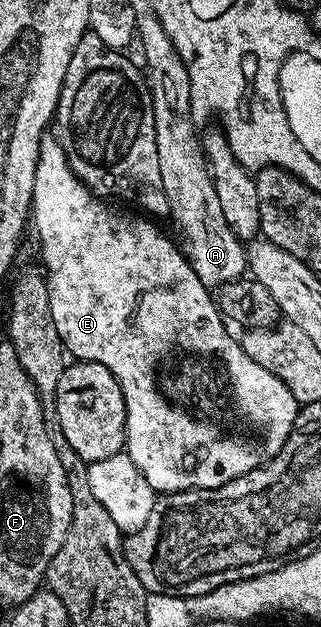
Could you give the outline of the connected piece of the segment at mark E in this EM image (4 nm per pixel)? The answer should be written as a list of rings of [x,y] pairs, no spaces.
[[[43,138],[40,142],[40,150],[38,151],[38,165],[36,166],[36,178],[34,179],[34,198],[32,201],[32,224],[34,220],[34,228],[38,231],[38,240],[42,243],[42,261],[41,267],[44,269],[46,285],[48,286],[48,302],[52,306],[52,322],[56,322],[56,334],[60,334],[62,339],[62,347],[67,353],[70,352],[71,357],[78,360],[91,360],[92,362],[100,362],[100,366],[108,366],[108,370],[112,370],[112,374],[116,378],[116,382],[120,386],[120,390],[124,394],[124,402],[126,403],[126,442],[124,445],[125,455],[132,458],[132,462],[140,470],[140,474],[144,474],[144,478],[148,482],[148,486],[152,486],[155,493],[165,494],[170,492],[192,491],[194,488],[216,488],[224,486],[225,483],[244,475],[253,468],[260,468],[262,464],[273,459],[275,455],[284,446],[289,438],[290,432],[294,428],[299,418],[300,405],[298,399],[292,394],[292,390],[288,390],[288,386],[284,386],[284,382],[280,382],[280,378],[276,378],[276,374],[268,374],[268,370],[264,370],[264,366],[252,362],[252,358],[248,358],[248,354],[244,354],[242,345],[237,335],[230,336],[231,329],[228,327],[227,321],[224,319],[221,312],[218,311],[218,305],[215,297],[212,295],[211,289],[207,288],[204,282],[200,282],[200,278],[196,278],[196,270],[192,270],[190,261],[187,260],[185,251],[177,243],[174,244],[157,228],[153,219],[147,218],[145,215],[137,214],[133,216],[130,212],[117,212],[114,208],[109,208],[106,205],[105,199],[99,198],[79,180],[78,175],[70,168],[68,158],[64,154],[64,150],[58,145],[57,139]]]

